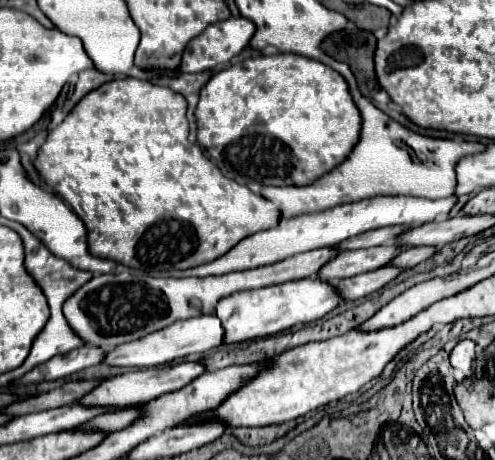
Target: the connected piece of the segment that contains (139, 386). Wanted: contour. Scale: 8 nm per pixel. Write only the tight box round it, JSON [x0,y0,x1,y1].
[78,361,204,407]

